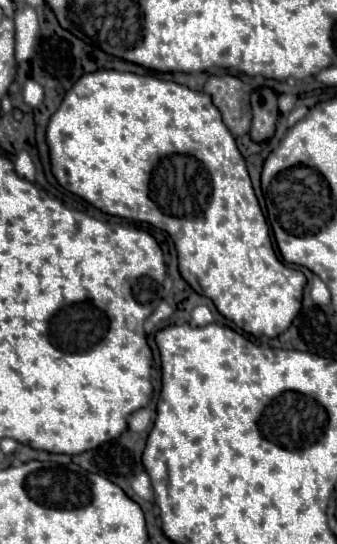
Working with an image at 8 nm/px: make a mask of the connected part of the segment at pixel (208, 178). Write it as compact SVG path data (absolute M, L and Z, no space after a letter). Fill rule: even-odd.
M98 70L92 74L84 74L64 96L60 108L54 112L54 116L48 122L48 130L46 130L46 142L50 146L50 160L52 160L52 174L56 176L56 180L70 190L72 194L80 196L82 200L90 202L92 206L96 206L98 210L112 214L112 216L122 216L122 218L130 218L136 222L148 222L164 232L168 232L176 244L178 250L178 266L180 266L180 274L182 278L202 296L212 298L212 302L216 304L218 312L224 314L228 320L232 320L238 328L242 328L244 332L252 334L252 336L268 336L268 338L276 338L280 336L284 330L288 330L288 326L292 324L292 320L296 318L296 314L300 312L302 306L302 294L304 294L304 286L306 286L306 276L300 270L288 268L284 266L274 248L272 248L272 240L270 240L270 232L268 232L268 224L266 218L260 210L258 198L254 194L248 170L246 170L246 162L236 146L234 136L230 134L230 130L226 128L226 124L222 122L222 114L220 110L214 106L210 94L206 92L196 92L190 90L188 86L176 84L176 82L168 82L168 80L160 80L154 76L140 76L134 72L118 72L118 70Z

